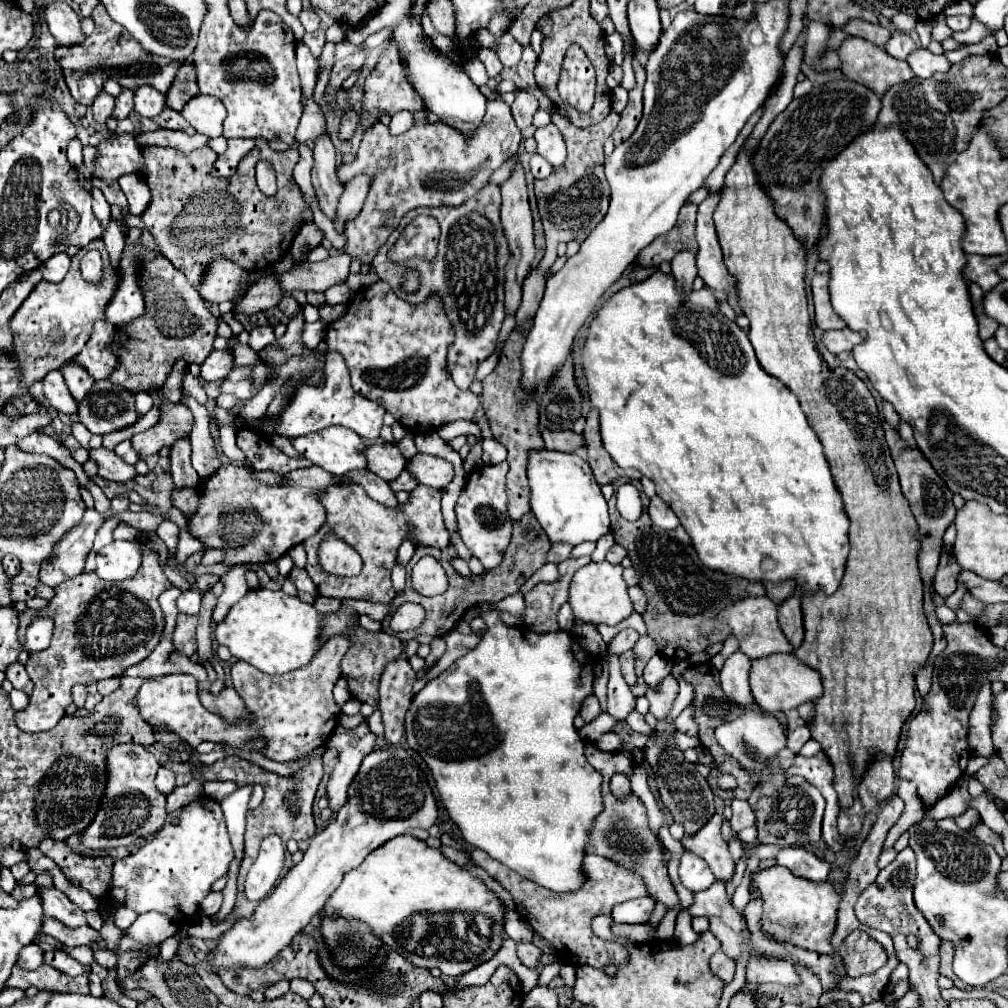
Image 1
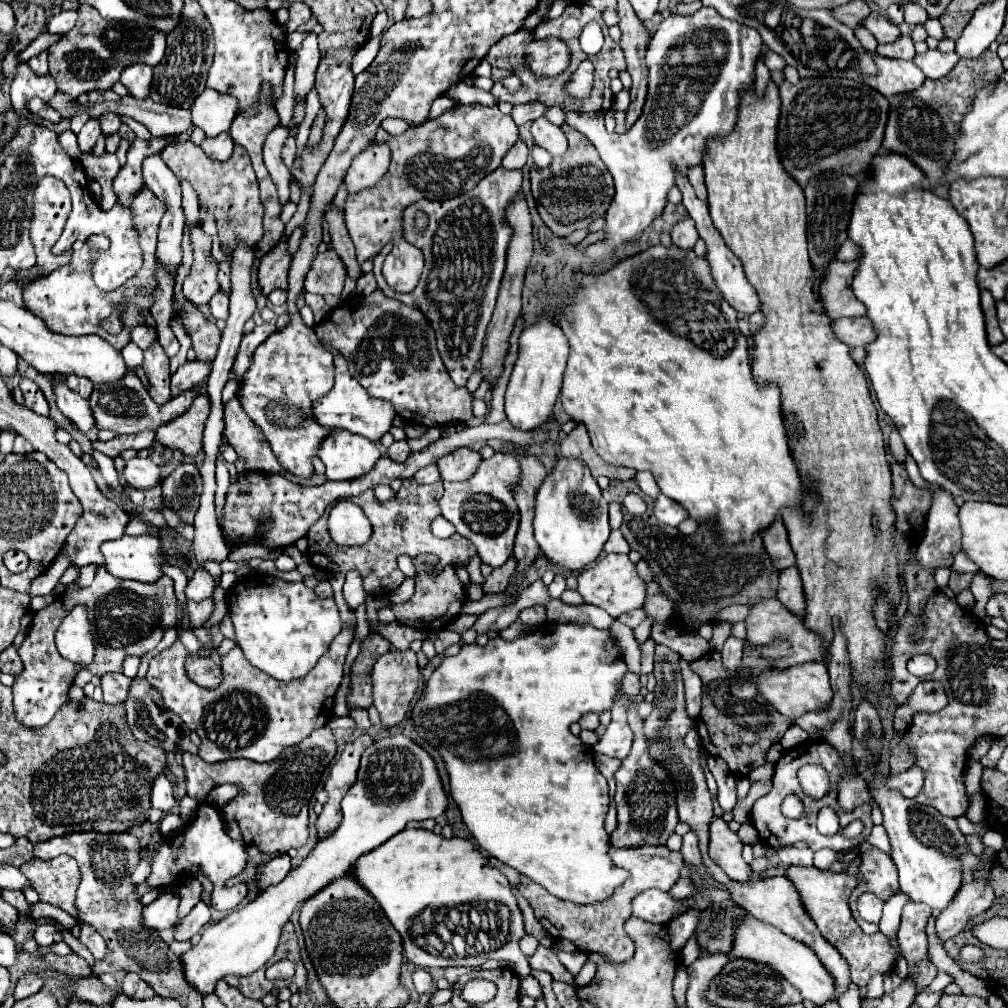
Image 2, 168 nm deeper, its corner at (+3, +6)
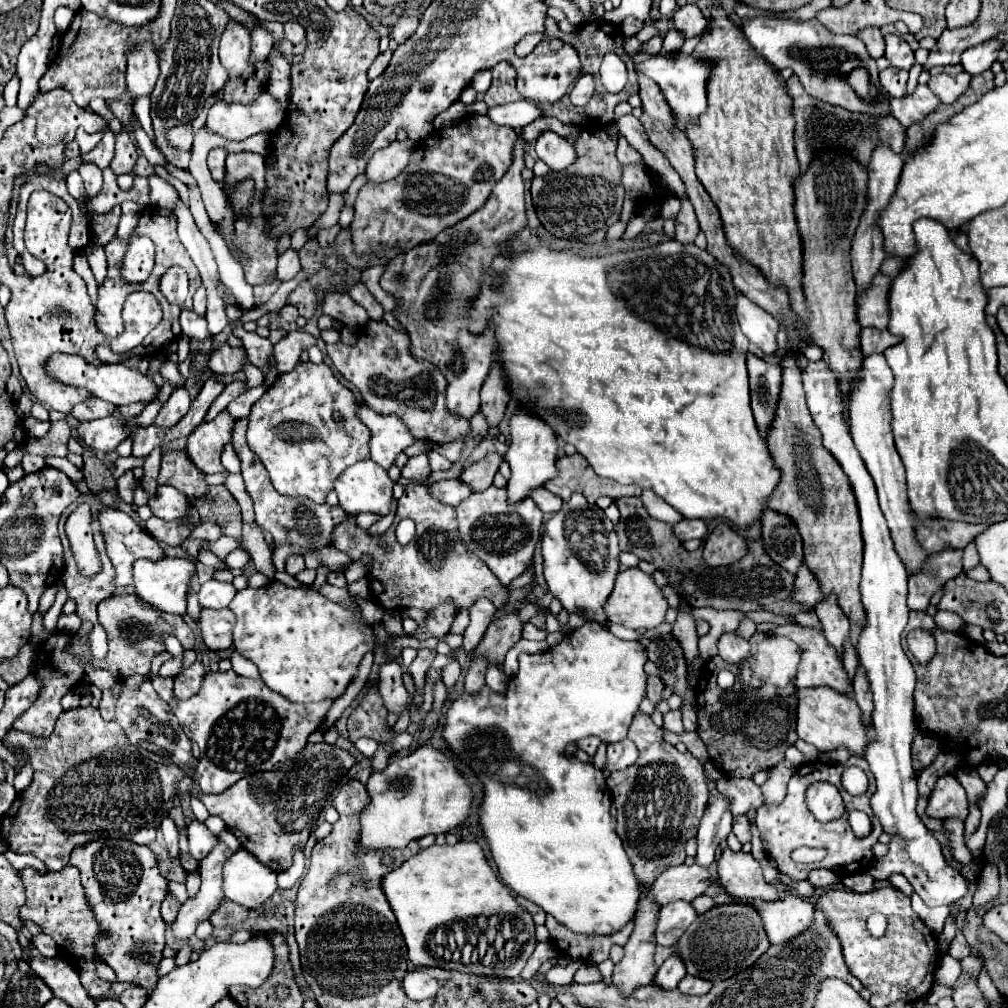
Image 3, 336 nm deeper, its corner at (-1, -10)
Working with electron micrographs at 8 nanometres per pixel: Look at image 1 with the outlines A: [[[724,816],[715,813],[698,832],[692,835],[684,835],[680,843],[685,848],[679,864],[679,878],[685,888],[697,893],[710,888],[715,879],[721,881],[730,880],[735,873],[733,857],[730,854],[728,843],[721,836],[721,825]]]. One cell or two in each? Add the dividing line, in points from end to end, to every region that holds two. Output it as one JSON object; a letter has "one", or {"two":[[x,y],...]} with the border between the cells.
{"A":{"two":[[685,851],[698,855],[716,878]]}}

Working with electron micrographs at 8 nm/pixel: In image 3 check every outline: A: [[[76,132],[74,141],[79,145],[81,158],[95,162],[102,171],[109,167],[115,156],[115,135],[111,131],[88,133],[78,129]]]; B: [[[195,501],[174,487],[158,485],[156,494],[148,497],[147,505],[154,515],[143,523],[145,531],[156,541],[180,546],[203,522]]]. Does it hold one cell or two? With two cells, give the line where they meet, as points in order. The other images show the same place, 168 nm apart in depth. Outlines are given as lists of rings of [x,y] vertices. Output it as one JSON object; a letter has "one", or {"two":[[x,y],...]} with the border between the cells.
{"A":{"two":[[103,133],[99,142],[91,150],[81,154]]},"B":{"two":[[189,498],[188,507],[184,515],[168,520],[156,515],[153,516]]}}

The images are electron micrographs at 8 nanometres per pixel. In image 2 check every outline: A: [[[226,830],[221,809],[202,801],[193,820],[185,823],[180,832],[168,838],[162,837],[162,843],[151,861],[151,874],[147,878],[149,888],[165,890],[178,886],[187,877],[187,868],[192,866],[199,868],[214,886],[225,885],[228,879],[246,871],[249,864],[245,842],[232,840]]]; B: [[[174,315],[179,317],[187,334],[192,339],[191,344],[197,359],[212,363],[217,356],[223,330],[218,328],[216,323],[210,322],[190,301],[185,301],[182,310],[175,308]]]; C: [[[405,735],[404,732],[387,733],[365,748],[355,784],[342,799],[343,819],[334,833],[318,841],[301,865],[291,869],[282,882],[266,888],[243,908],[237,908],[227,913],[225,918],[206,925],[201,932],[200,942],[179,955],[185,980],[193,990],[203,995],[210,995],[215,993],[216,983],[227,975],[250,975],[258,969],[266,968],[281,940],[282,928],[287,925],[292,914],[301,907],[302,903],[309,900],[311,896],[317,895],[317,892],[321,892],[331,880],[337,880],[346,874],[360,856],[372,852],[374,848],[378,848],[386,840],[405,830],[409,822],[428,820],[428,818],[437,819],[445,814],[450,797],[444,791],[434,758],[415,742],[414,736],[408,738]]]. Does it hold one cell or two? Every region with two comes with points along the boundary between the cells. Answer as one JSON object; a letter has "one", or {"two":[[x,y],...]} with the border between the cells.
{"A":"one","B":"one","C":"one"}

